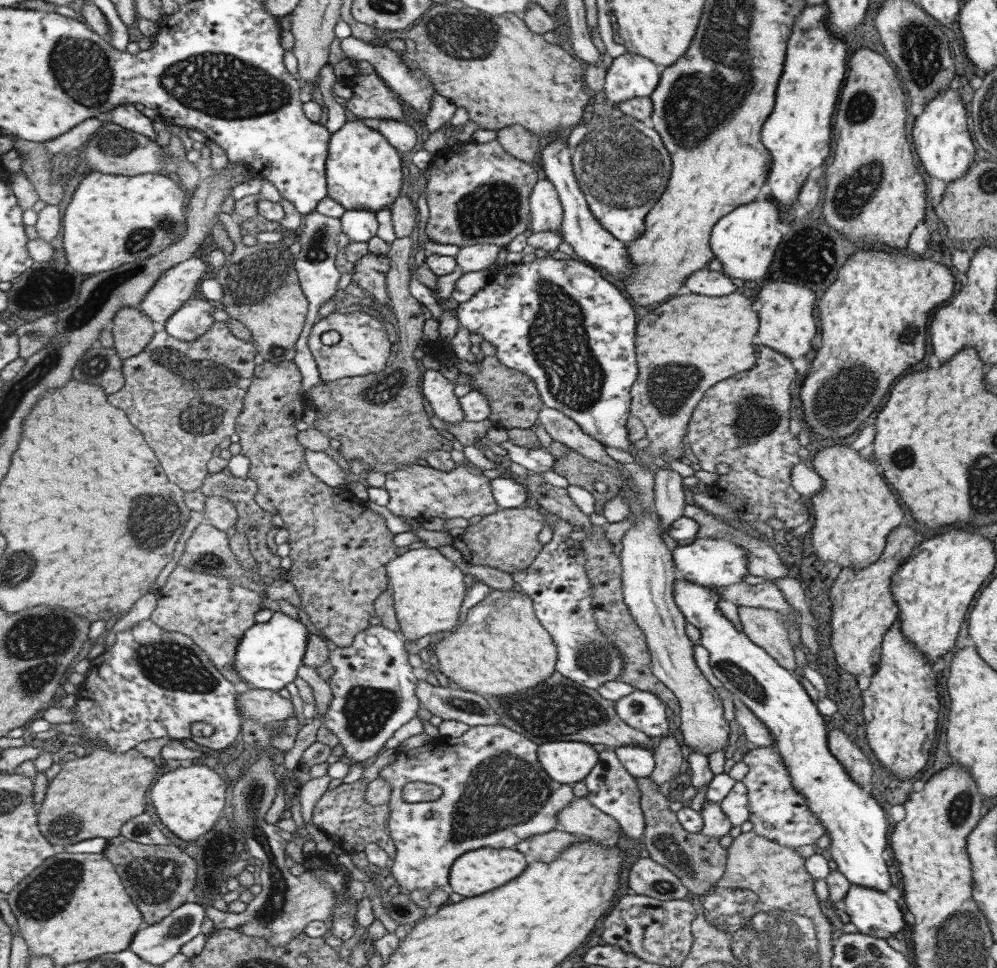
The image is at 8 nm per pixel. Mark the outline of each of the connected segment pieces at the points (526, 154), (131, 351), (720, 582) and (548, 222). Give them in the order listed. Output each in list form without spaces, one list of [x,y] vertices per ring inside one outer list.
[[[509,125],[496,130],[496,141],[501,148],[517,160],[530,163],[540,151],[542,140],[521,125]]]
[[[121,308],[113,317],[110,327],[113,348],[123,360],[141,352],[158,328],[138,308]]]
[[[694,538],[685,546],[677,545],[677,548],[674,548],[670,553],[672,554],[672,564],[677,575],[699,586],[716,589],[717,587],[737,584],[742,581],[741,577],[743,575],[748,574],[746,569],[746,550],[733,545],[733,543],[729,541],[725,541],[725,539]]]
[[[539,177],[528,196],[528,209],[532,232],[557,231],[561,224],[561,205],[554,186]]]

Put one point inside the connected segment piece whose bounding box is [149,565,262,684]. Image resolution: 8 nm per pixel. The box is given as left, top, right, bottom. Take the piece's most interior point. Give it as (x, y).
(213, 612)

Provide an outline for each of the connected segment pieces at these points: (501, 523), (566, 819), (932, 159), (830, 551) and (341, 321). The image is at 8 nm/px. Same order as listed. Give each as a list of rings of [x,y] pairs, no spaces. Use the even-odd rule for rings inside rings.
[[[525,506],[499,508],[481,517],[477,523],[467,525],[462,531],[455,532],[450,546],[459,550],[467,564],[481,564],[510,575],[512,572],[528,567],[541,550],[543,544],[537,540],[537,533],[545,526],[547,518],[548,515],[543,511]]]
[[[585,797],[574,799],[557,815],[557,828],[560,831],[588,836],[596,841],[617,838],[621,828],[613,817],[591,806]]]
[[[947,88],[922,107],[921,114],[914,117],[911,126],[911,142],[921,168],[925,170],[927,176],[943,180],[946,185],[956,178],[961,178],[974,163],[975,151],[969,137],[963,103],[952,89]]]
[[[833,445],[829,447],[825,447],[821,449],[821,451],[817,451],[811,461],[811,464],[814,468],[814,471],[821,477],[822,487],[820,490],[815,493],[809,500],[811,503],[811,510],[813,510],[813,527],[810,530],[810,538],[811,545],[814,550],[815,556],[821,560],[822,562],[833,562],[833,564],[838,564],[841,568],[861,568],[863,566],[867,566],[869,563],[875,562],[882,553],[884,549],[885,542],[887,539],[887,535],[899,522],[901,522],[901,518],[903,518],[903,512],[901,512],[901,508],[897,506],[897,500],[893,498],[893,494],[889,492],[889,488],[887,488],[887,484],[881,480],[881,476],[877,474],[877,470],[875,470],[875,466],[871,466],[865,458],[861,458],[859,456],[861,451],[857,451],[857,449],[852,448],[848,445]]]
[[[367,312],[347,314],[327,314],[312,326],[307,340],[307,347],[314,358],[318,377],[323,382],[331,382],[343,377],[363,376],[379,372],[385,368],[389,358],[389,347],[386,331],[382,322]],[[333,330],[339,335],[339,342],[333,346],[323,346],[319,336]]]

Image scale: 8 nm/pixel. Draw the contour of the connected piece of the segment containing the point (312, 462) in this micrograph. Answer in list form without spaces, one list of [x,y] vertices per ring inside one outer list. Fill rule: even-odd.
[[[301,447],[303,460],[313,476],[327,486],[339,487],[345,484],[345,473],[335,461],[323,451],[315,452]]]

